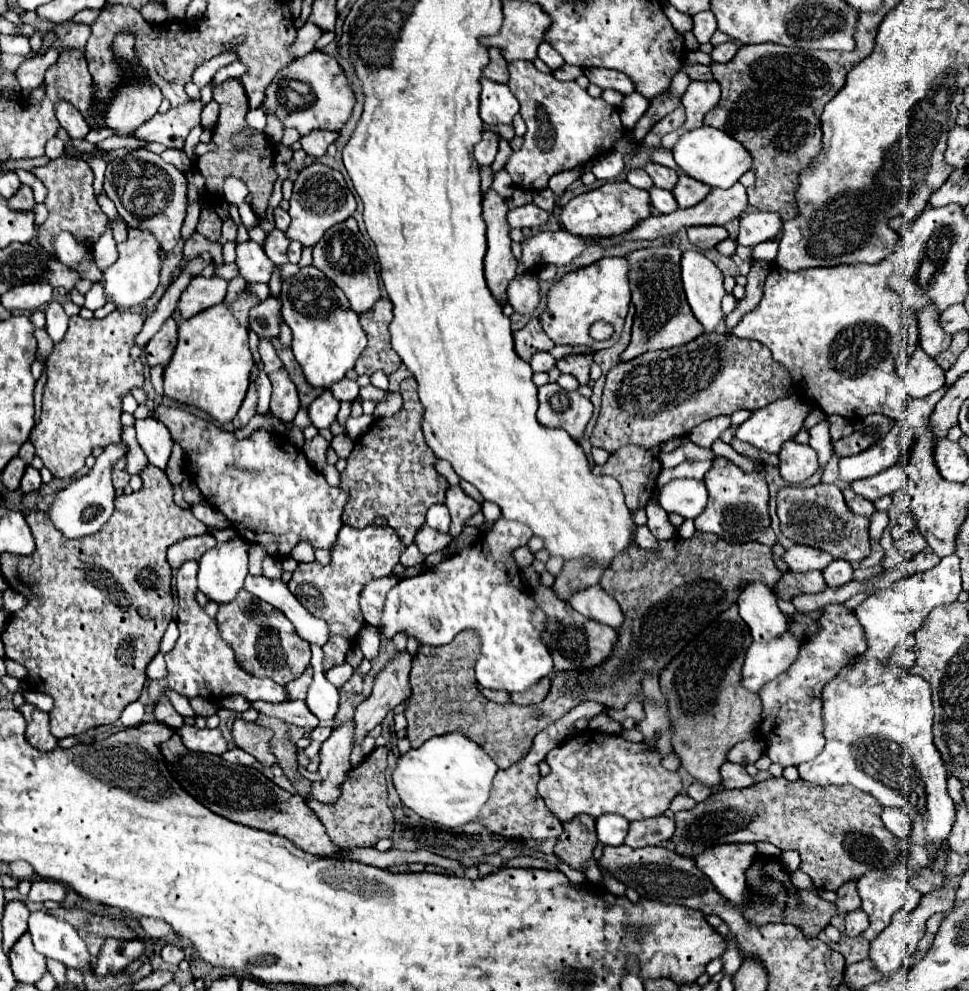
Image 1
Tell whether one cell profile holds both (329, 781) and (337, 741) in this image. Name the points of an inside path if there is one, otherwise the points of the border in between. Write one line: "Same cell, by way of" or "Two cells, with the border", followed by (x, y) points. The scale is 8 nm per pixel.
Same cell, by way of (331, 777)

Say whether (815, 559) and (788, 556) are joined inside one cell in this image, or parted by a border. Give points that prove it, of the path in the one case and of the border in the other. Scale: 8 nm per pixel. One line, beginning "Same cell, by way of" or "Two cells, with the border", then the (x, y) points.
Same cell, by way of (802, 557)

